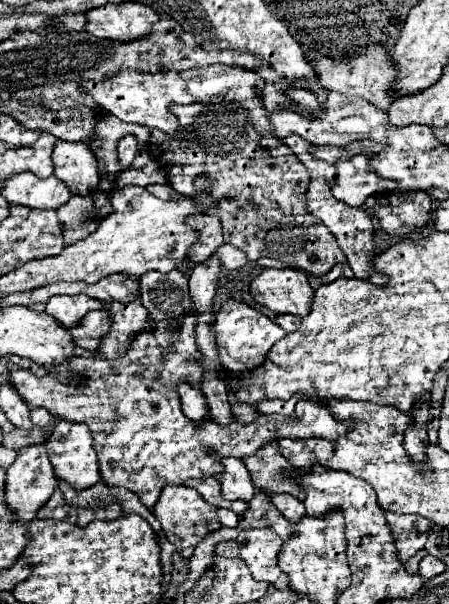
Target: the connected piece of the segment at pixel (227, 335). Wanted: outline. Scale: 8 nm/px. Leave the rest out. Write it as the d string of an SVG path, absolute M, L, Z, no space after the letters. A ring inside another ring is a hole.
M234 299L222 305L222 309L216 313L216 323L212 327L216 333L222 365L232 373L244 373L244 371L252 371L254 367L260 367L274 341L286 335L286 331L280 325L276 325L272 319L268 319L254 307Z

